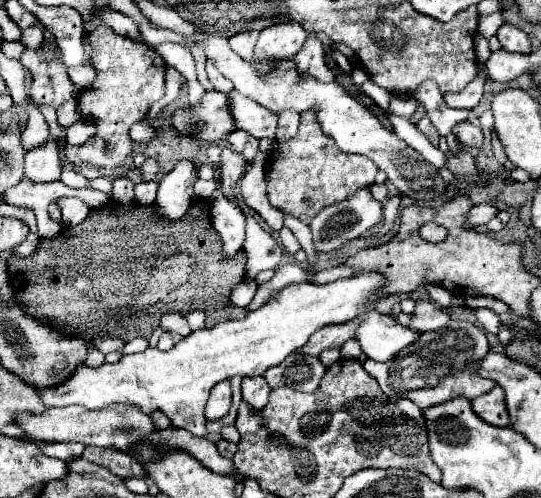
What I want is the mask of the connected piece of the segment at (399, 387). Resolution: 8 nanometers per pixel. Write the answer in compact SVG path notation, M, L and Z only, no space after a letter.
M450 321L438 331L422 333L414 343L384 363L368 359L364 369L378 381L380 389L390 399L410 399L420 409L428 409L456 397L474 401L476 397L488 393L496 383L476 375L476 367L480 365L484 353L488 353L488 339L482 329L468 321Z

